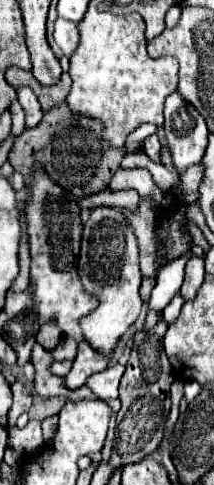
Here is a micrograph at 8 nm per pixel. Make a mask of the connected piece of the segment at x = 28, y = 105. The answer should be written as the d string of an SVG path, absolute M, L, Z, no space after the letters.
M17 88L17 96L19 96L19 104L23 106L23 112L25 112L25 126L35 128L43 118L41 106L37 104L37 96L33 96L31 88Z

